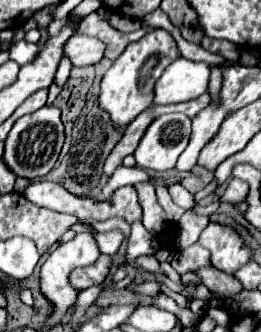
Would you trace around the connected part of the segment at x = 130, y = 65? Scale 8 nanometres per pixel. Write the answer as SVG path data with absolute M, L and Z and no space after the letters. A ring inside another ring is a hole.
M153 28L141 40L131 42L113 62L113 66L105 72L101 80L101 94L99 104L107 110L117 126L127 126L137 114L147 110L153 102L153 84L161 76L161 72L173 62L181 58L177 42L173 40L171 32L163 28Z

